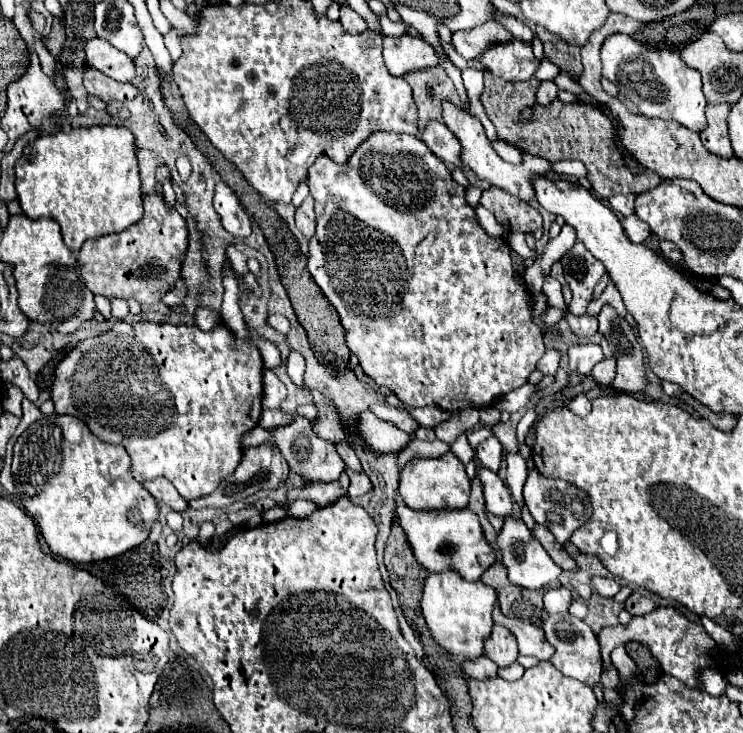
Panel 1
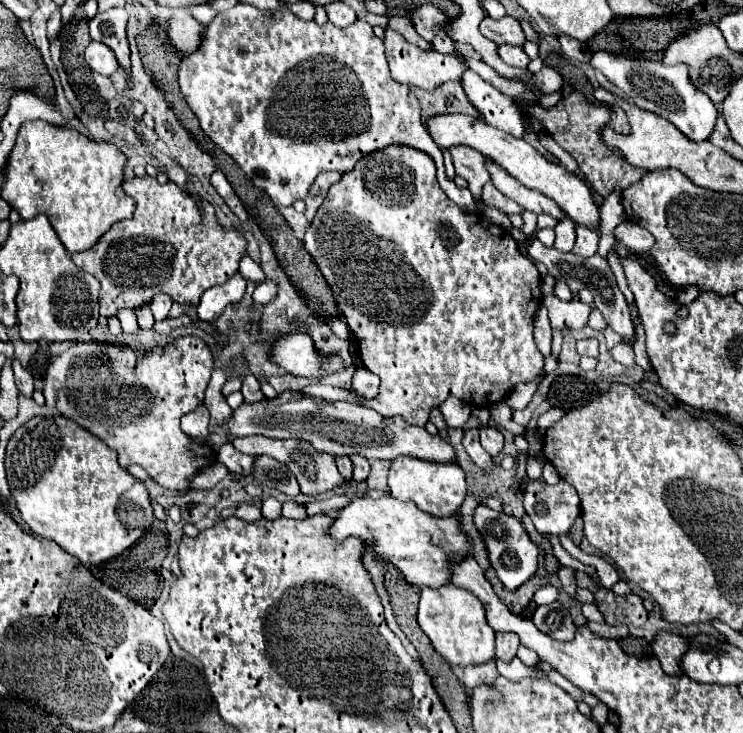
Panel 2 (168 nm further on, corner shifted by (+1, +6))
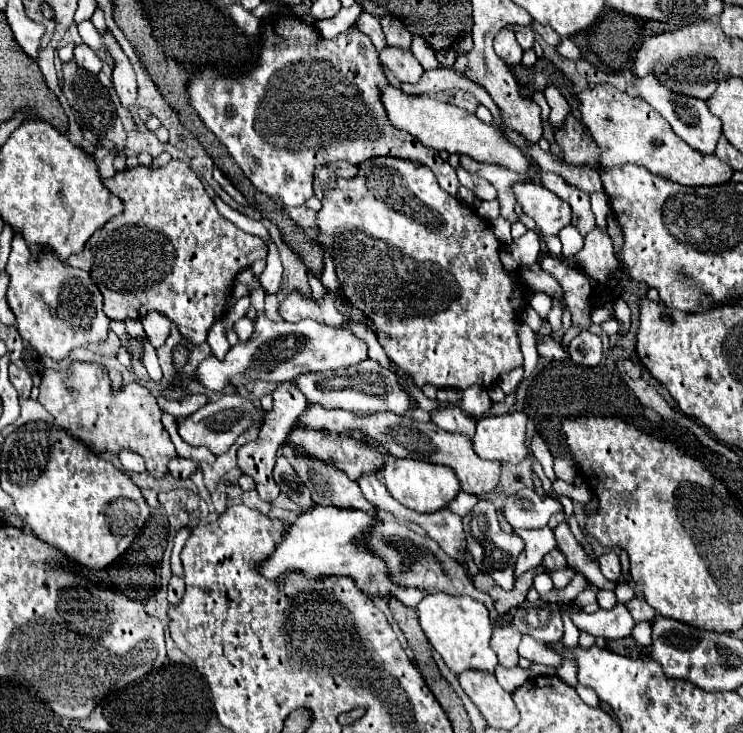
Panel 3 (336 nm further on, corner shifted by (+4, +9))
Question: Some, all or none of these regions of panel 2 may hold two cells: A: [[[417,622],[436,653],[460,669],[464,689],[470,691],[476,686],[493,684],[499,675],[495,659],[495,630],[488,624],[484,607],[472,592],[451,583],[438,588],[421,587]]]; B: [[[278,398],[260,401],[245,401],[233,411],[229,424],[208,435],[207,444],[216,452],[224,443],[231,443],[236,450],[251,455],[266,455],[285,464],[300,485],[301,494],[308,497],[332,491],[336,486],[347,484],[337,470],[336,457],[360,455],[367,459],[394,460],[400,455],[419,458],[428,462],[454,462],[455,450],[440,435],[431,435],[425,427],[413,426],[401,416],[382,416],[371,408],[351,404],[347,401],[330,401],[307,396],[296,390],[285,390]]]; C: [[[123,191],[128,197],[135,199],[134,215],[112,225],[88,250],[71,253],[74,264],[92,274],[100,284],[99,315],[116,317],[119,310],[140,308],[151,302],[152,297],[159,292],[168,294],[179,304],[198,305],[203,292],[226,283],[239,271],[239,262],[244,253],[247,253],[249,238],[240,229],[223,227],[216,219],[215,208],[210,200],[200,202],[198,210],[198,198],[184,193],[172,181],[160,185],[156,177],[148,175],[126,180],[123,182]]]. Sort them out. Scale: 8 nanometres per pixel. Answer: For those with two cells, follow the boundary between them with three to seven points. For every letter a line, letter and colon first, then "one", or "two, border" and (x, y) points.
A: two, border (494, 659), (480, 663), (471, 663), (459, 668)
B: two, border (229, 442), (233, 436), (252, 434), (292, 437), (309, 441), (320, 451), (335, 457)
C: one

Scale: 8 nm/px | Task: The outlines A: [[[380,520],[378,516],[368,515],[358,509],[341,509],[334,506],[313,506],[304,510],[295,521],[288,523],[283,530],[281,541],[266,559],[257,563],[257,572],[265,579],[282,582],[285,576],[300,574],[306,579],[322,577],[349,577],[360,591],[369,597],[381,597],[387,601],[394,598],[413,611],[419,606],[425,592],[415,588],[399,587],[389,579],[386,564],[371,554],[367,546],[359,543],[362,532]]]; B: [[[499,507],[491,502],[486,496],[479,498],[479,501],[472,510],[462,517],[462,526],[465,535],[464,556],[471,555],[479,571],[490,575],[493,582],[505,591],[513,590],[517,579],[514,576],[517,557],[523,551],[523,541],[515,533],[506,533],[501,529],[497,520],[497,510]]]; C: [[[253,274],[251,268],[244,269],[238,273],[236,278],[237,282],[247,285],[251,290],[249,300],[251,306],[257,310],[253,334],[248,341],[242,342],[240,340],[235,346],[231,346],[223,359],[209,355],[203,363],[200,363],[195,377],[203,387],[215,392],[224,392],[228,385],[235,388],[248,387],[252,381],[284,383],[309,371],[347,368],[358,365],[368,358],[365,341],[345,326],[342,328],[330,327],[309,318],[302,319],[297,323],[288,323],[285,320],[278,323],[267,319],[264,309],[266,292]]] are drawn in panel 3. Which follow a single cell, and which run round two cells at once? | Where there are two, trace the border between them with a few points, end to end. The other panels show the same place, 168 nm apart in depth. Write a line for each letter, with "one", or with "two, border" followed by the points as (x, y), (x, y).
A: one
B: one
C: one

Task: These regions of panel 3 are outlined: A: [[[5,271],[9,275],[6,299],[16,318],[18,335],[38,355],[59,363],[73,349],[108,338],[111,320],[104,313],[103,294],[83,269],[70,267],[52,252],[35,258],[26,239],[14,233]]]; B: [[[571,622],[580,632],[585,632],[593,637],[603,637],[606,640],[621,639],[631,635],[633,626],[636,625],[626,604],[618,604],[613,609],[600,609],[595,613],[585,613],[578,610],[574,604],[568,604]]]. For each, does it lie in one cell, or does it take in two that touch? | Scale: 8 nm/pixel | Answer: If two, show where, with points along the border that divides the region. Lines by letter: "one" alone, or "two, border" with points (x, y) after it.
A: one
B: one

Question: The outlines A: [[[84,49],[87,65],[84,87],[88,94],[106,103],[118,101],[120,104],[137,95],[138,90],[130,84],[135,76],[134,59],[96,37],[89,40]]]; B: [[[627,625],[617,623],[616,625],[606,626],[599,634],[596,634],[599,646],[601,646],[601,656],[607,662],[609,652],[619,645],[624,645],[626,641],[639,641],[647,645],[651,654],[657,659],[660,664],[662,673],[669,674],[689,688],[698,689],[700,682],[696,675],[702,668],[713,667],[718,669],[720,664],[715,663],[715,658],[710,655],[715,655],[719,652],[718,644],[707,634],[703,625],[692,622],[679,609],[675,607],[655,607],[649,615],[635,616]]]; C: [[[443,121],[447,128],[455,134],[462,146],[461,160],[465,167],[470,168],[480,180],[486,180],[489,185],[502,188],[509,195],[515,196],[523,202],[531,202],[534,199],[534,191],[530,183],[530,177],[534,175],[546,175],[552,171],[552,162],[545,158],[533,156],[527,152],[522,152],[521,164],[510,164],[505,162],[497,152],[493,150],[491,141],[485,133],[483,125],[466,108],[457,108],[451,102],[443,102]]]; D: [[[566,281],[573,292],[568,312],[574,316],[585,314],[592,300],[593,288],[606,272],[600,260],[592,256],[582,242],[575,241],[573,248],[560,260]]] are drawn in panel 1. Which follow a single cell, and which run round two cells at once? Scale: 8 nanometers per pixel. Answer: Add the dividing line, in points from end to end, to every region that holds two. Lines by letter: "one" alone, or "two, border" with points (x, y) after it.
A: two, border (86, 66), (97, 69), (118, 81), (129, 83)
B: one
C: one
D: one

